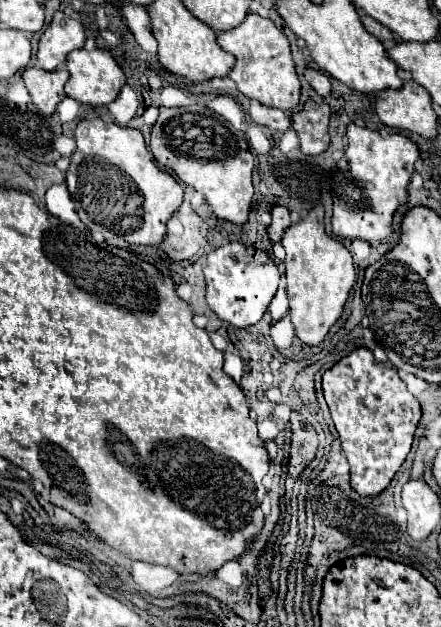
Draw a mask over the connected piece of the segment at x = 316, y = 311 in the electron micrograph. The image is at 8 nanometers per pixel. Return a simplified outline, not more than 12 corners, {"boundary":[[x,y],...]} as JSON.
{"boundary":[[322,204],[286,228],[296,336],[318,346],[354,286]]}

